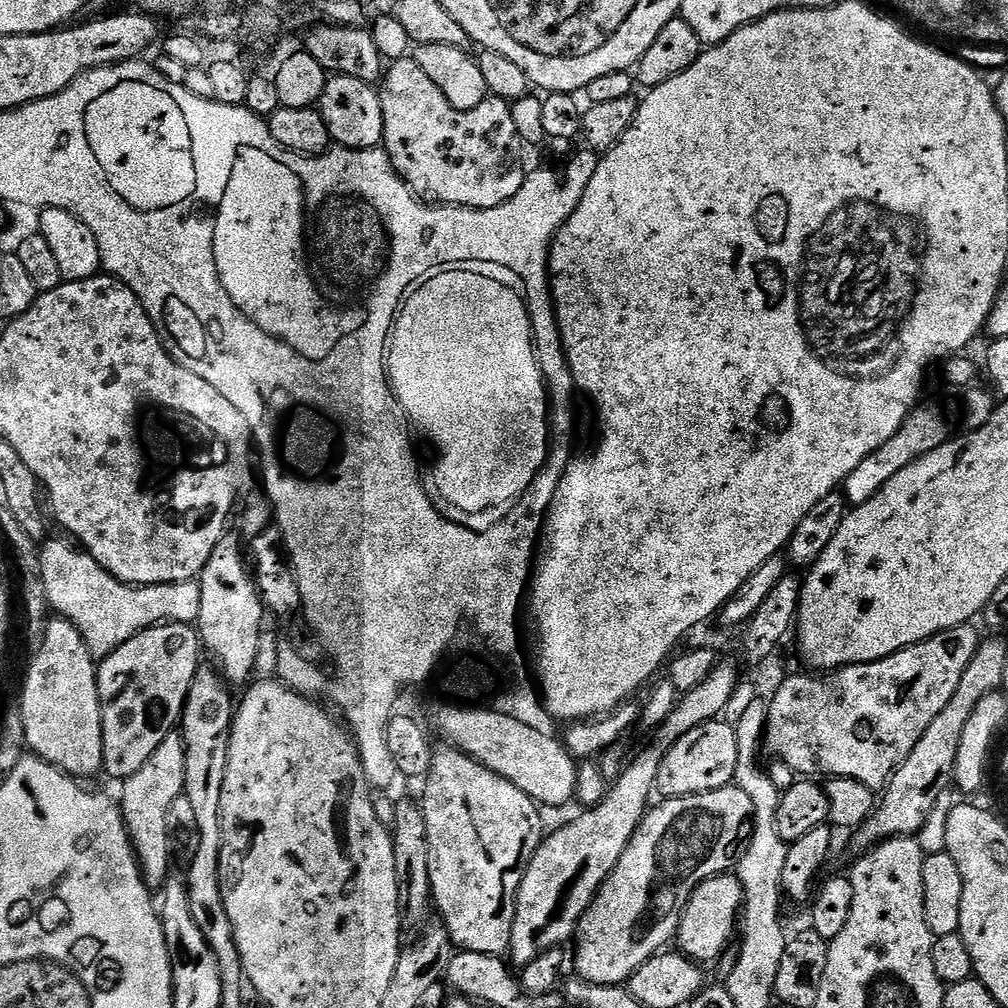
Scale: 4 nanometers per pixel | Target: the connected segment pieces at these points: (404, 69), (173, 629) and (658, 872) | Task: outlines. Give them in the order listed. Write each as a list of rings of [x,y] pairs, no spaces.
[[[414,58],[394,60],[387,65],[378,84],[378,95],[384,119],[382,147],[388,153],[392,168],[412,195],[425,204],[453,208],[493,208],[502,206],[524,185],[526,168],[520,165],[522,141],[514,126],[512,104],[489,95],[474,110],[458,110],[422,74]]]
[[[155,624],[152,628],[134,634],[99,661],[96,670],[96,686],[100,699],[100,725],[102,726],[103,771],[109,772],[117,782],[128,780],[142,766],[146,758],[158,750],[162,738],[166,738],[179,725],[184,703],[197,672],[202,667],[200,637],[191,624]]]
[[[735,786],[710,790],[706,794],[694,794],[693,796],[674,796],[664,798],[659,801],[661,804],[649,807],[644,813],[644,821],[636,827],[636,833],[630,838],[622,858],[618,858],[618,864],[606,878],[606,882],[596,891],[596,896],[592,899],[592,904],[585,910],[580,918],[580,924],[576,927],[574,945],[576,944],[576,972],[579,979],[590,982],[591,984],[619,984],[623,985],[629,981],[631,976],[653,956],[663,953],[676,939],[676,931],[680,928],[680,915],[684,913],[684,907],[689,898],[694,894],[700,884],[727,873],[740,859],[742,849],[747,845],[752,836],[752,815],[754,814],[754,802],[750,802],[750,794],[746,790]]]

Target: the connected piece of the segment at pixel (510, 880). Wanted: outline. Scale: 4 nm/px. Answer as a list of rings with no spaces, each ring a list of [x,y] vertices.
[[[447,746],[433,755],[424,784],[425,842],[428,843],[431,903],[440,912],[449,941],[461,951],[501,955],[506,949],[516,913],[516,895],[532,855],[546,835],[535,800],[506,778]]]

